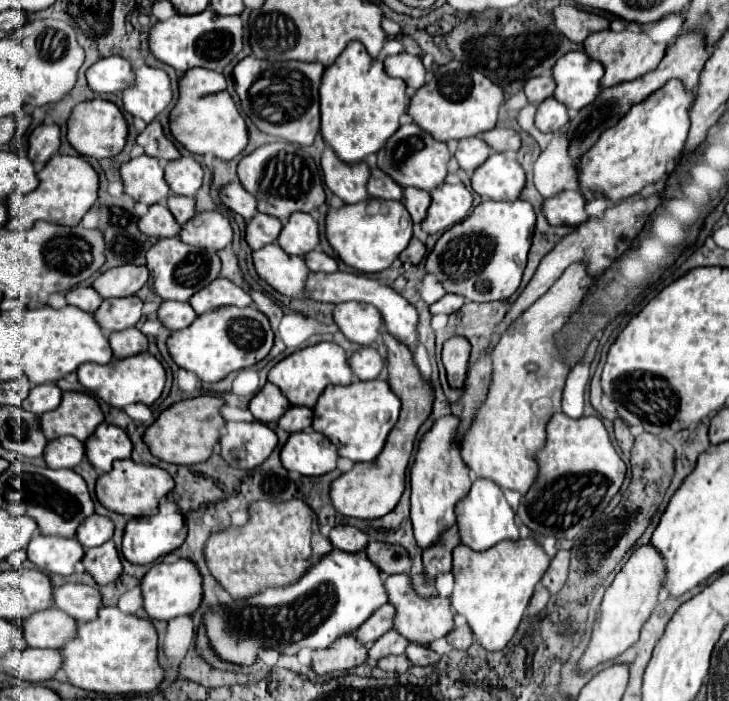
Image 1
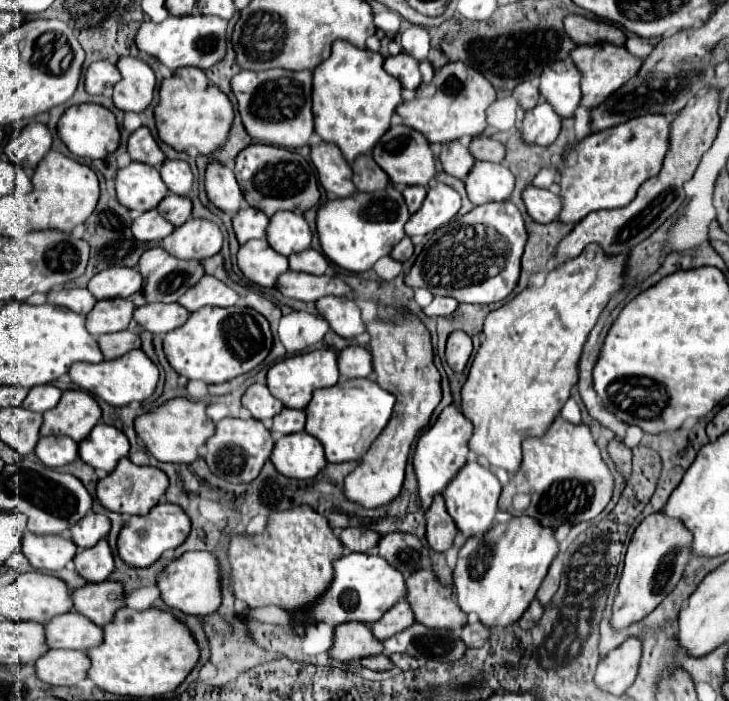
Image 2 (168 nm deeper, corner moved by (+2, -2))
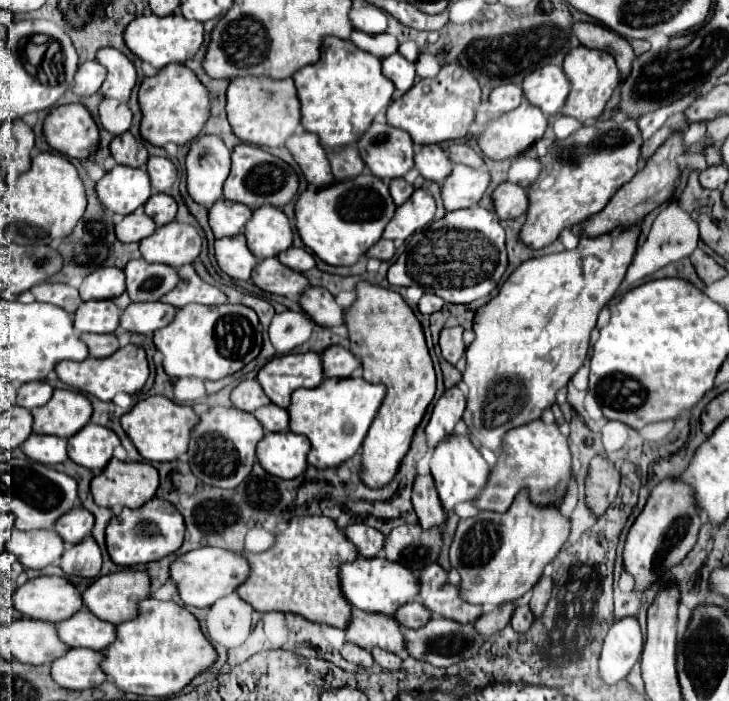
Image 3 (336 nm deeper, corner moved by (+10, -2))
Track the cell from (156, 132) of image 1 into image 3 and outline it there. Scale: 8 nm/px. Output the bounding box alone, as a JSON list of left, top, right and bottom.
[109,132,149,166]

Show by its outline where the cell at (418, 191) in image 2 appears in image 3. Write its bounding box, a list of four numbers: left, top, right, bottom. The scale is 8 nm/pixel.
[389,178,413,206]

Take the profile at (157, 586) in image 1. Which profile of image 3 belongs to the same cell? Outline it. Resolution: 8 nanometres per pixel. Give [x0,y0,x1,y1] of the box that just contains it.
[171,548,249,608]

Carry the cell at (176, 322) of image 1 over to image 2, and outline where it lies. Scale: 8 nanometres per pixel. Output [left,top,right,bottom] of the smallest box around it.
[133,304,189,334]

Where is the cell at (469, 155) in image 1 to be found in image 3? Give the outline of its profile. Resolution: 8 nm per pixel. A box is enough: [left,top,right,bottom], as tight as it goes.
[415,144,451,184]

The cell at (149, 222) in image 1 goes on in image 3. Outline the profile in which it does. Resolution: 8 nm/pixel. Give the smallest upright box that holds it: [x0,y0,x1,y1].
[115,210,157,242]

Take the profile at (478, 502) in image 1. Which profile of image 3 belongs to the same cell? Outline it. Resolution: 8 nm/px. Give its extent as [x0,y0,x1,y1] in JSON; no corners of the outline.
[431,434,489,512]

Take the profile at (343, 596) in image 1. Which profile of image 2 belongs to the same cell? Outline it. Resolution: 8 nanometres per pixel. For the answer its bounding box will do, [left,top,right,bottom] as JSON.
[291,554,405,626]

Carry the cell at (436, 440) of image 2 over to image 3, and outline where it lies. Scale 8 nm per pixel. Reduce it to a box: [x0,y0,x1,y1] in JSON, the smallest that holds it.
[425,384,465,448]

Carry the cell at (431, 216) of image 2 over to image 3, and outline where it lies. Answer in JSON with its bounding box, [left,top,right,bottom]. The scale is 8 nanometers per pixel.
[383,190,435,240]

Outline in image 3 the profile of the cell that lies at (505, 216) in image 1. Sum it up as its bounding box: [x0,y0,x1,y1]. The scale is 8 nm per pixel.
[387,206,507,304]

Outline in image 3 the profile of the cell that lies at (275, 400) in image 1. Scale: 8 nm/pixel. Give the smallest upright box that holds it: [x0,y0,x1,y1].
[231,380,271,412]

